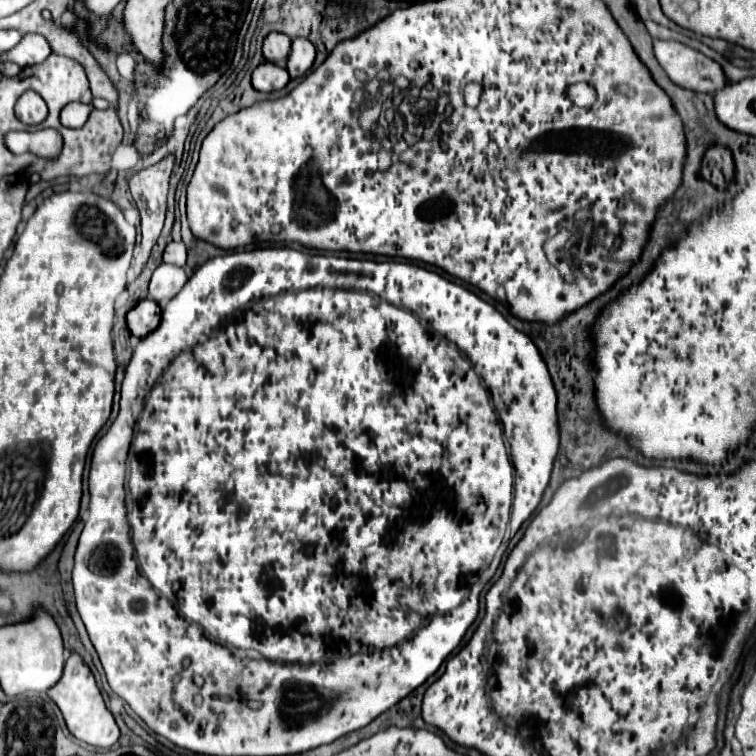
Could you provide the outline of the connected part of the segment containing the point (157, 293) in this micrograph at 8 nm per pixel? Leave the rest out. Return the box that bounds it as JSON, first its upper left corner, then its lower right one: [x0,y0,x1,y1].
[148,263,188,307]

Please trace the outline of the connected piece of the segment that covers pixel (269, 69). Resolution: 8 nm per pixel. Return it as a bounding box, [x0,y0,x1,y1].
[252,61,290,93]

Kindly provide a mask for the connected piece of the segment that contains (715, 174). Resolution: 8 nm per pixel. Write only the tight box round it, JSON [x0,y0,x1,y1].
[702,143,734,187]

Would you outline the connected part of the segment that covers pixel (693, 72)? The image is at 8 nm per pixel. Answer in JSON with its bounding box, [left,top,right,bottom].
[654,39,726,93]

